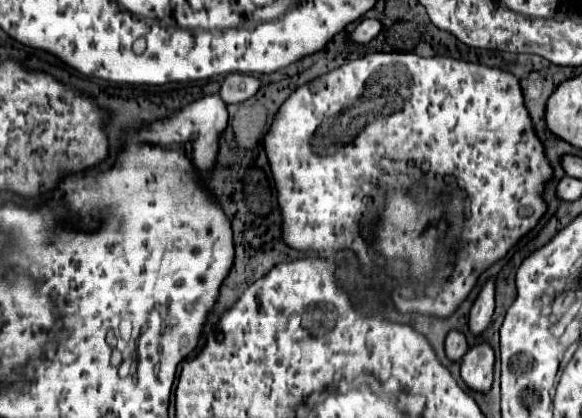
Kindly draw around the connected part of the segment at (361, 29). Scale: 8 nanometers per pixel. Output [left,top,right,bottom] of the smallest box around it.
[351,18,383,44]

